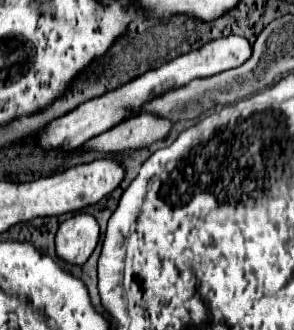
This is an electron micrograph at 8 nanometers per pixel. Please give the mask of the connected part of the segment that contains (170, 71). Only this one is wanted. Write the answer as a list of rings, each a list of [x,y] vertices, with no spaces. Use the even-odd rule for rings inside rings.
[[[228,35],[228,37],[222,37],[222,39],[214,39],[214,41],[208,41],[206,45],[202,45],[200,49],[196,51],[190,51],[186,55],[180,55],[168,63],[164,63],[162,67],[158,69],[150,69],[146,71],[144,75],[128,81],[126,85],[110,91],[110,93],[104,93],[102,97],[96,97],[92,101],[86,101],[82,103],[80,107],[76,107],[74,111],[66,113],[64,117],[52,121],[44,133],[40,133],[38,137],[38,143],[42,147],[54,147],[54,149],[76,149],[80,145],[84,145],[88,139],[116,127],[118,123],[122,123],[124,119],[128,119],[130,115],[138,113],[148,101],[152,101],[154,97],[162,95],[162,93],[168,93],[168,91],[174,91],[178,87],[184,87],[188,85],[192,79],[202,79],[202,77],[212,77],[212,75],[218,75],[220,71],[226,71],[226,69],[234,69],[238,65],[242,65],[252,49],[252,45],[244,39],[244,37],[236,37],[236,35]]]

